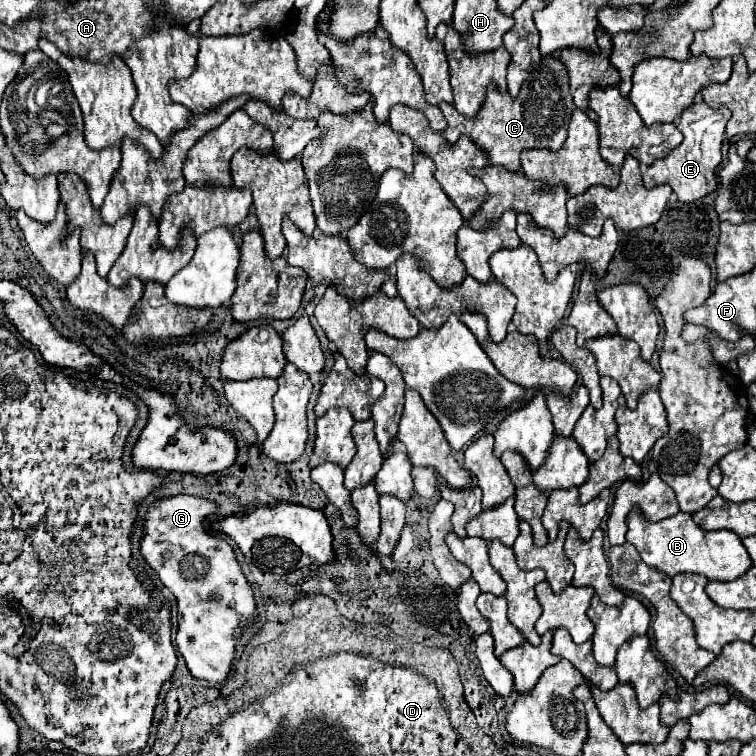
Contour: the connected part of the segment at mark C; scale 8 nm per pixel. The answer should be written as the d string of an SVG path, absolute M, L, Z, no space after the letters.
M554 54L554 58L542 58L538 70L530 72L530 78L522 84L518 98L512 100L508 94L500 94L496 86L490 86L478 118L462 118L462 114L446 102L442 102L440 110L448 122L448 128L444 130L448 144L454 144L460 136L468 136L478 144L478 148L482 148L490 166L500 164L512 172L520 172L520 154L524 150L542 148L554 152L562 148L574 104L570 98L566 70L562 70L562 62L558 62L558 54Z

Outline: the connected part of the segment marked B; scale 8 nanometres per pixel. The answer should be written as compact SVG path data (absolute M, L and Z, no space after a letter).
M632 510L628 516L628 532L626 540L638 550L640 558L668 574L702 574L708 580L718 580L718 582L732 582L746 574L746 570L752 568L750 556L740 540L738 534L730 530L716 530L716 532L706 532L700 526L694 524L692 516L686 512L678 512L672 518L666 518L662 522L648 522L638 510Z

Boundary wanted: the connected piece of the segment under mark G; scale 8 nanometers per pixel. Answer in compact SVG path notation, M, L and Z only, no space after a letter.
M170 496L158 498L154 504L148 506L144 516L144 534L140 538L140 552L148 566L158 574L162 584L176 596L178 600L178 632L176 632L176 646L186 666L194 678L208 680L208 682L222 682L230 670L230 662L234 658L234 648L238 644L238 636L242 634L242 622L254 618L256 602L246 582L232 546L210 534L204 526L204 518L216 510L214 502L196 498L196 496Z

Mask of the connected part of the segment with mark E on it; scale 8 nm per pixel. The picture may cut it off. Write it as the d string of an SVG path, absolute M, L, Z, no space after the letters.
M704 102L692 104L686 112L682 112L676 128L682 132L684 140L678 148L670 150L666 158L654 162L646 174L644 180L650 182L646 187L652 188L658 184L668 184L676 194L678 200L684 204L690 204L698 198L704 198L706 194L716 190L716 168L722 162L722 140L724 140L724 128L730 120L730 110L726 106L722 108L710 108Z

